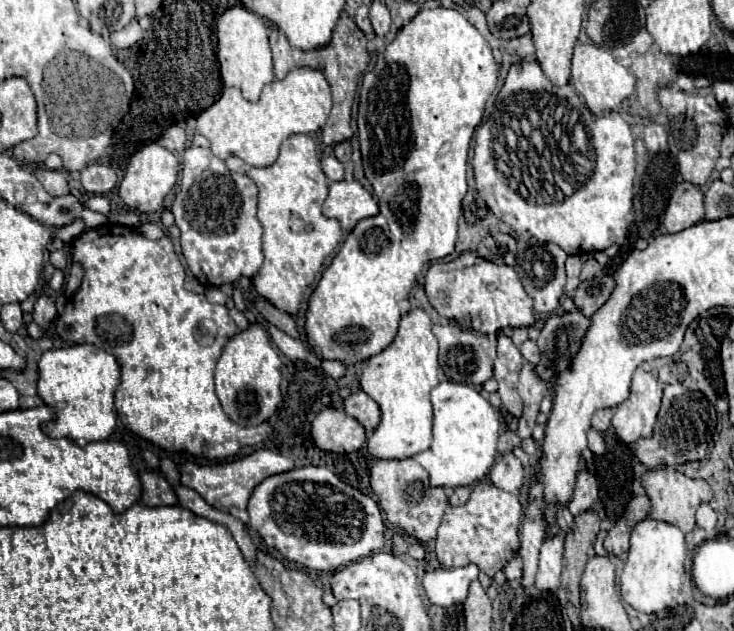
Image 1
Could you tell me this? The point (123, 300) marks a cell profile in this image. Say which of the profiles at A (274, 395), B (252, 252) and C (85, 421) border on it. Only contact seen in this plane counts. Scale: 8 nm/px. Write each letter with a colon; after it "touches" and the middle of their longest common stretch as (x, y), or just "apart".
A: touches (216, 393)
B: touches (183, 262)
C: touches (116, 362)

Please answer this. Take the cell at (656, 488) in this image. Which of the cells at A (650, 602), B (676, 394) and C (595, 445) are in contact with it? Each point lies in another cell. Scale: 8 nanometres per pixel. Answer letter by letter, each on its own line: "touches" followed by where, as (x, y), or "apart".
A: touches (666, 522)
B: touches (688, 461)
C: apart

